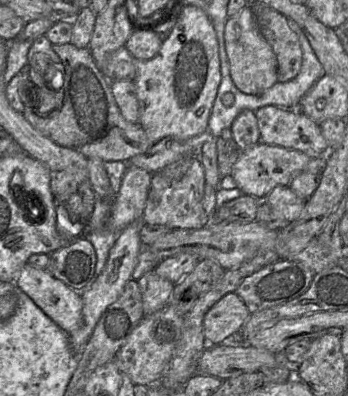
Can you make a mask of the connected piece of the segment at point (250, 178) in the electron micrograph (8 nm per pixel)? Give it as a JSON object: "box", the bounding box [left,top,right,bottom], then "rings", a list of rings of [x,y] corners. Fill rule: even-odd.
{"box":[231,143,311,199],"rings":[[[258,143],[241,152],[231,171],[231,179],[243,195],[266,199],[277,186],[289,186],[292,178],[302,171],[311,157],[303,152],[275,145]]]}

